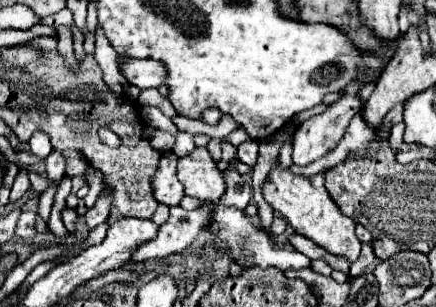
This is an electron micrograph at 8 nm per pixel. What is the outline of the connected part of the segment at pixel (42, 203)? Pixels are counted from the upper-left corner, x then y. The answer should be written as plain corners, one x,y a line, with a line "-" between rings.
55,183
53,189
49,189
47,193
43,193
43,195
39,197
39,211
37,211
37,215
39,215
45,223
49,223
49,213
51,213
51,207
53,207
55,191
57,191
57,183

